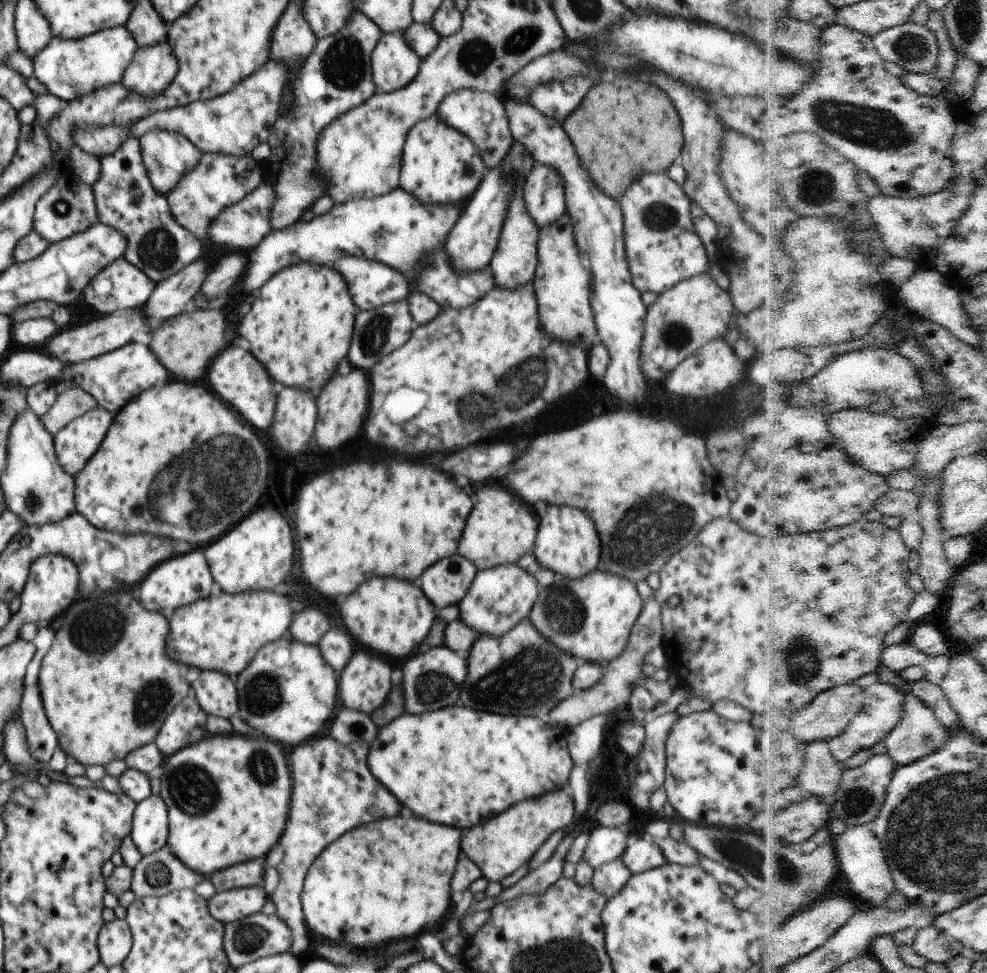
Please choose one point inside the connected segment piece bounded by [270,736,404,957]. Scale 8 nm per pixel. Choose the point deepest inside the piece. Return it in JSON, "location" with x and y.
{"location":[333,792]}

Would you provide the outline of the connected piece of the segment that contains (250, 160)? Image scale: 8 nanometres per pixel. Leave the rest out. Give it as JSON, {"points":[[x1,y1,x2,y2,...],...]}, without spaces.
{"points":[[204,151,200,162,166,196,170,212,176,222,199,238,206,251,211,245,209,225,227,206,240,202,247,194,254,192,263,181,263,163,250,153,233,157,228,154]]}

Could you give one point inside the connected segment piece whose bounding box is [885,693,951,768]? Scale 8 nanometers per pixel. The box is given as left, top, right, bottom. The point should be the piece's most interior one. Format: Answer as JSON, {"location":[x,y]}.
{"location":[920,734]}

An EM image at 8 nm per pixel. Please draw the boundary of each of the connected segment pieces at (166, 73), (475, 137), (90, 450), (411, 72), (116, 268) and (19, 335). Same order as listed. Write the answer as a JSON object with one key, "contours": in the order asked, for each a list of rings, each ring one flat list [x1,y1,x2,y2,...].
{"contours":[[[166,40,149,47,136,47,121,84,140,96,159,95,174,80,177,72,176,58]],[[460,89,451,92,443,100,444,102,439,104,438,116,446,124,450,124,452,128,464,132,480,148,480,152,484,152,492,158,492,160,486,162,488,168,498,166,500,158,506,156,506,152,512,144,512,134,510,134,510,128,508,128,508,116,506,116,502,102,492,94,484,94,484,92,474,89]],[[105,408,88,411,75,418,54,437,57,459,64,472,75,477,102,444,114,414]],[[403,32,383,33,371,54,376,93,405,87,416,78,421,58,405,41]],[[122,256,104,267,84,287,82,299,88,303,89,309,94,308,96,312,107,315,116,310,126,310,126,308,140,309,150,298,154,289,155,282]],[[28,319,12,323,12,343,23,346,44,346,60,329,48,319]]]}

